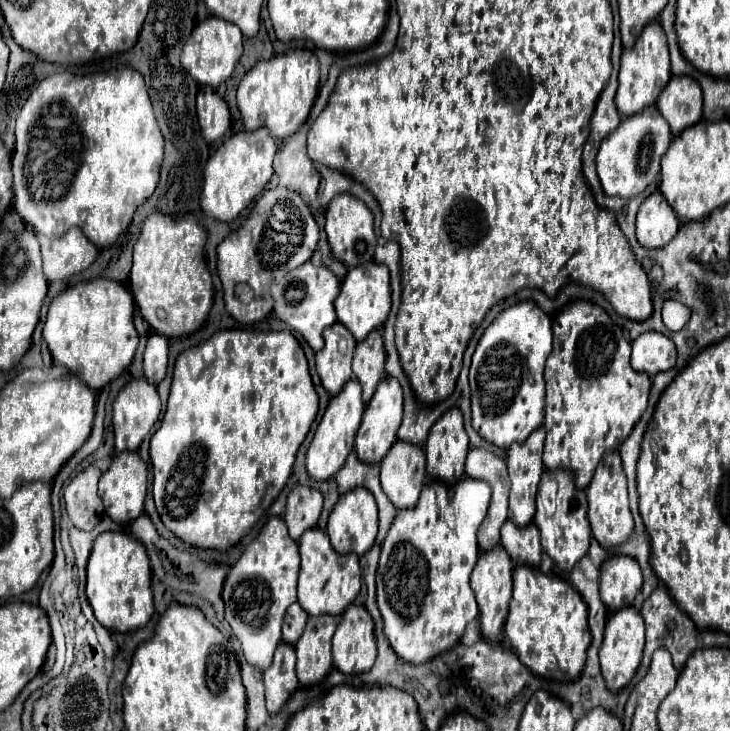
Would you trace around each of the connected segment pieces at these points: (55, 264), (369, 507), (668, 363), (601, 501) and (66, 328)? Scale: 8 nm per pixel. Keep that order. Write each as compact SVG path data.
M79 227L69 229L63 237L57 239L49 239L45 235L37 237L41 243L43 273L47 281L59 281L79 273L87 269L97 257L97 247L81 233Z
M351 489L349 493L341 495L329 515L327 535L337 553L367 553L377 537L377 505L373 501L373 495L367 489Z
M657 331L643 333L631 343L631 347L633 347L631 365L637 371L655 375L675 365L675 359L677 359L675 343L663 333L657 333Z
M617 451L605 453L605 457L601 459L601 463L595 471L595 477L589 483L589 487L585 489L585 493L587 493L587 501L589 501L587 513L589 513L591 531L593 531L593 537L601 543L601 547L609 549L619 543L625 543L625 539L633 531L633 517L631 517L631 509L629 509L629 499L627 499L627 477L625 477L621 457Z
M105 277L71 285L53 297L43 327L43 339L55 363L65 365L85 379L93 391L99 391L133 361L137 351L139 337L133 327L133 297L117 281Z

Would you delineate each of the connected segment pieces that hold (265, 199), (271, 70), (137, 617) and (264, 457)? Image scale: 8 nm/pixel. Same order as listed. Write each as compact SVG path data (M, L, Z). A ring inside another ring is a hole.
M283 187L269 189L251 209L247 221L227 235L217 247L217 271L225 291L225 307L233 319L239 323L257 323L271 309L273 299L269 297L269 287L291 269L303 265L311 259L315 245L319 241L319 227L311 215L309 205L299 193L287 191ZM237 285L247 285L251 289L251 299L245 303L235 295Z
M291 49L255 63L237 87L237 107L247 131L267 127L275 139L287 139L309 117L319 87L319 61L309 49Z
M105 531L97 537L87 565L87 599L97 621L107 629L131 631L143 627L153 615L151 565L145 547L127 531Z
M227 329L227 331L217 331L211 339L179 353L175 367L173 367L173 383L171 383L171 393L169 393L169 401L167 401L167 411L161 419L159 429L151 437L153 497L155 497L155 507L161 515L163 525L189 545L203 547L203 549L227 551L259 521L259 517L267 511L267 507L277 499L277 495L285 487L285 483L291 475L291 467L295 463L295 453L297 453L299 445L303 443L303 439L307 437L315 417L317 417L317 393L311 383L309 365L307 365L301 345L289 331L267 331L267 333L255 331L255 333L251 333L251 331L241 331L241 329Z

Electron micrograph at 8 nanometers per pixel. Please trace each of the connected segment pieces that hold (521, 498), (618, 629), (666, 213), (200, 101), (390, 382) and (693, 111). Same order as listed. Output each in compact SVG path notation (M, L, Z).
M537 427L523 443L513 443L507 451L507 471L509 471L509 481L511 481L511 495L509 495L509 511L511 519L519 525L525 527L533 521L535 515L535 495L537 495L537 485L543 473L543 443L545 443L545 427Z
M629 605L629 607L623 607L609 615L609 619L605 623L603 643L599 649L599 661L601 661L601 673L605 677L605 683L613 693L621 691L633 679L633 675L641 663L643 643L645 643L645 625L643 625L643 617L641 617L639 609Z
M653 191L637 211L637 241L643 247L657 249L667 245L679 229L679 219L661 191Z
M201 87L197 93L197 119L207 143L213 143L225 135L231 125L231 113L227 103L215 89Z
M385 377L381 381L381 385L377 385L377 393L373 395L373 401L369 401L363 419L361 419L361 427L357 431L355 437L355 451L359 461L377 465L385 453L389 451L389 447L397 441L397 429L401 425L401 417L403 417L403 391L397 379L393 377Z
M671 77L655 105L665 121L669 121L673 135L679 135L701 119L701 87L691 77Z

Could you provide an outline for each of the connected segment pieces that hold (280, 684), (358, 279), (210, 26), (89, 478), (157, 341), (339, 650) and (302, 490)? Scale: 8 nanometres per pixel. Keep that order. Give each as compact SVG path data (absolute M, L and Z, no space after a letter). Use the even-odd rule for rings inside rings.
M281 641L275 649L275 657L269 669L263 671L265 699L269 713L277 713L289 695L299 687L295 675L295 649L293 645Z
M369 263L349 269L347 277L341 283L341 291L335 301L335 311L337 311L337 319L355 335L355 339L363 341L373 329L383 327L389 309L391 309L391 287L389 287L387 265Z
M207 17L205 21L197 23L189 41L185 43L181 51L181 65L191 73L191 77L197 83L219 87L219 83L225 81L233 73L241 53L243 53L241 29L237 29L237 25L221 17Z
M91 465L65 487L65 509L69 521L81 531L91 531L103 519L103 501L97 495L99 477L101 469Z
M151 333L143 353L143 369L145 379L153 385L157 385L167 373L167 351L169 351L167 339L161 337L159 333Z
M353 603L341 613L333 635L333 667L341 673L363 673L373 667L375 657L373 619L363 605Z
M295 485L293 491L287 497L285 505L285 523L289 527L289 535L297 541L305 529L311 529L317 525L319 513L321 513L323 497L317 489Z

